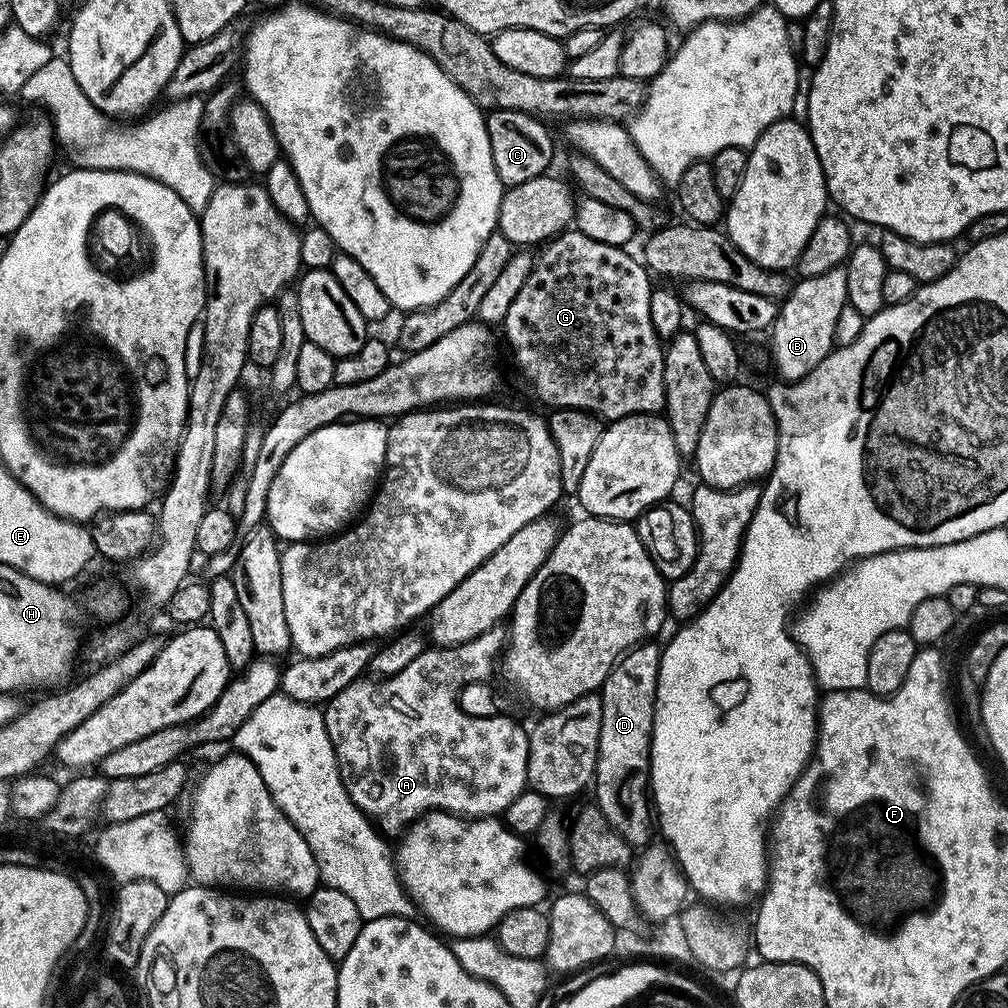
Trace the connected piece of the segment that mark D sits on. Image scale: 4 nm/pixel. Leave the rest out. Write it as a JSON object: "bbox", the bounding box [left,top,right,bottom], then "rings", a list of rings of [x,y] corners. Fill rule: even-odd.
{"bbox":[594,642,661,846],"rings":[[[641,642],[629,648],[617,660],[598,689],[602,702],[602,730],[596,755],[594,789],[603,819],[633,846],[649,843],[648,824],[644,820],[632,821],[624,816],[624,779],[631,772],[640,772],[649,767],[652,754],[652,727],[656,713],[656,691],[660,673],[661,645],[656,642]]]}

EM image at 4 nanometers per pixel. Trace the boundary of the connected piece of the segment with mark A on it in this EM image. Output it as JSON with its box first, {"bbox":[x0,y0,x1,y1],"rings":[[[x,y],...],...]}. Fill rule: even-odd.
{"bbox":[323,626,528,833],"rings":[[[497,626],[486,630],[486,634],[478,634],[465,644],[459,644],[453,648],[429,647],[421,656],[414,658],[406,670],[402,670],[393,676],[383,678],[361,678],[346,690],[338,693],[334,699],[328,701],[323,709],[326,730],[329,732],[330,742],[337,754],[337,761],[340,764],[342,782],[349,792],[350,798],[364,812],[365,816],[378,822],[381,833],[388,832],[403,833],[413,822],[421,816],[427,816],[429,812],[454,812],[458,816],[465,818],[496,818],[506,811],[510,802],[518,798],[528,788],[528,732],[525,729],[516,728],[512,720],[500,720],[501,718],[485,718],[483,715],[471,716],[468,712],[460,709],[460,704],[456,699],[460,696],[460,688],[467,684],[476,684],[479,680],[484,680],[492,672],[492,667],[497,667],[502,653],[506,647],[506,632],[503,627]]]}

